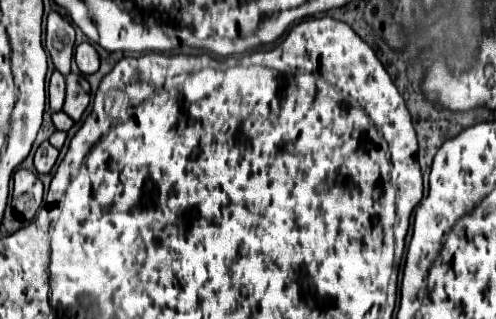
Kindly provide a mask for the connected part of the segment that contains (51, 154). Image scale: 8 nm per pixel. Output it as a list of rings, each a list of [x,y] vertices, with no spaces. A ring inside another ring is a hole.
[[[42,142],[36,150],[34,156],[34,168],[38,174],[48,174],[52,170],[52,166],[56,164],[58,158],[58,150],[54,146],[50,146],[50,142]]]

